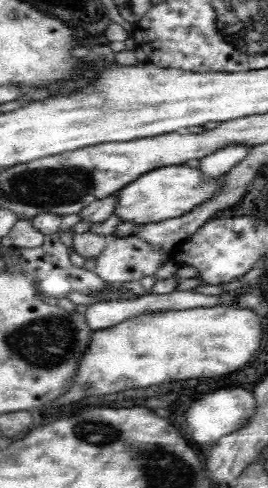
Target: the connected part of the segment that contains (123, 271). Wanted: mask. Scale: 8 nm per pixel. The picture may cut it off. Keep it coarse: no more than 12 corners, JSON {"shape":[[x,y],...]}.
{"shape":[[136,236],[114,238],[96,258],[102,281],[122,285],[152,276],[168,250]]}

